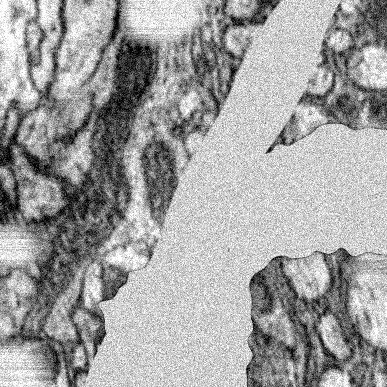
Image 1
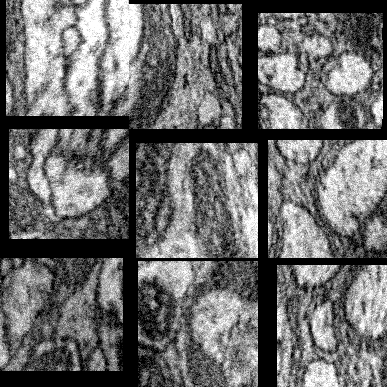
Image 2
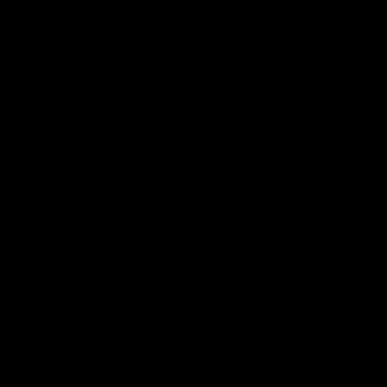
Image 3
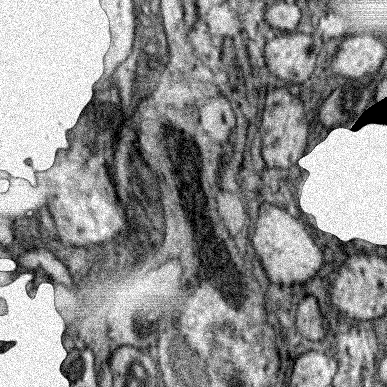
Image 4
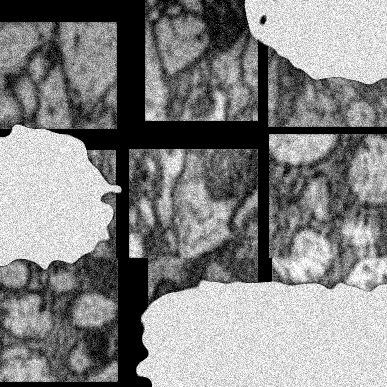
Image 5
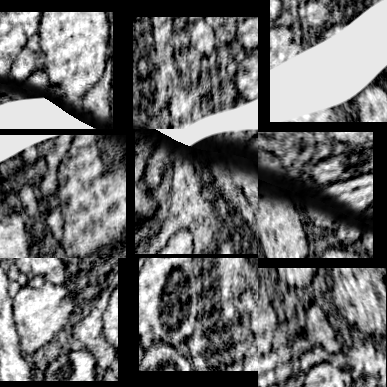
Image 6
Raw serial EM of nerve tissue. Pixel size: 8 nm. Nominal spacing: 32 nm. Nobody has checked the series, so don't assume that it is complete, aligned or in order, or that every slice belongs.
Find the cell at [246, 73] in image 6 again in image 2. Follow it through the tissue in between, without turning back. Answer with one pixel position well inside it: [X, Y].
[280, 72]

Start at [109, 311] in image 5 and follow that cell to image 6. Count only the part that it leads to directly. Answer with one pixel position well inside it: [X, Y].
[378, 113]

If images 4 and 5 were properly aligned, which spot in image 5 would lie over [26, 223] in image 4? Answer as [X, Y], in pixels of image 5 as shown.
[154, 248]

